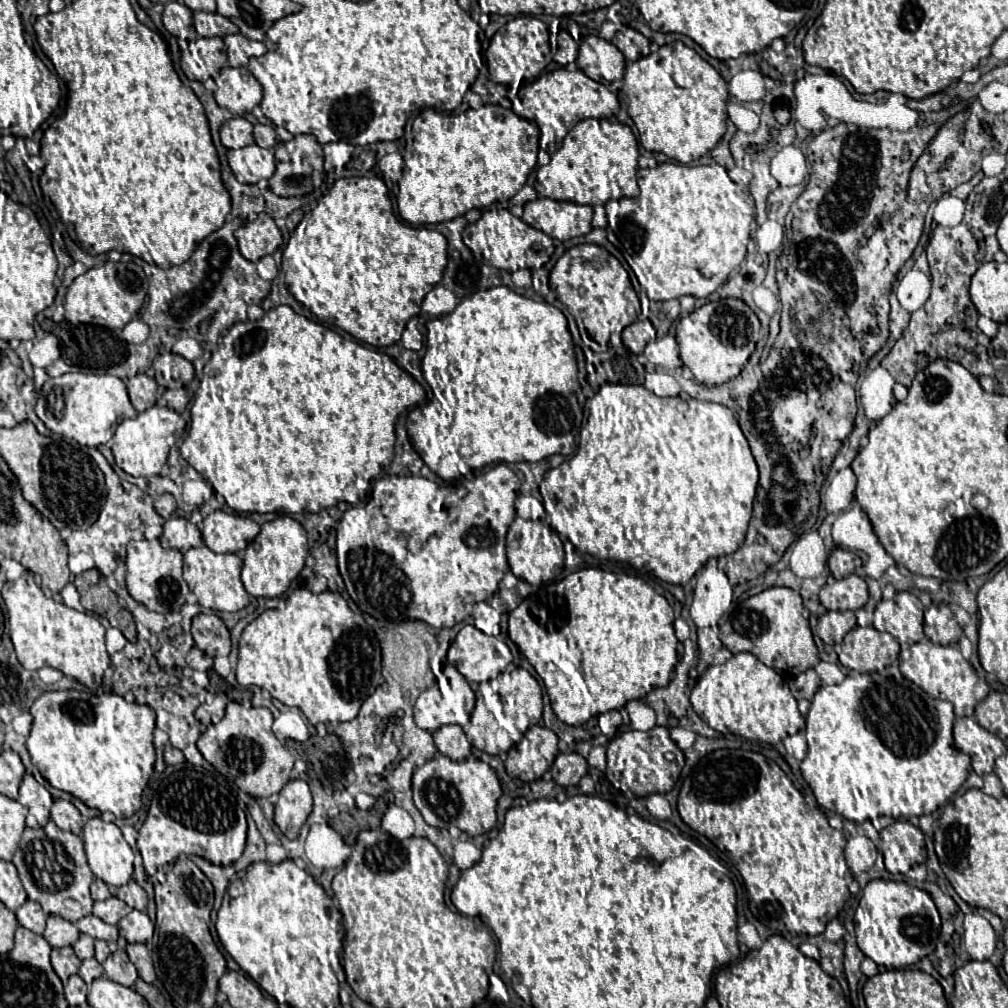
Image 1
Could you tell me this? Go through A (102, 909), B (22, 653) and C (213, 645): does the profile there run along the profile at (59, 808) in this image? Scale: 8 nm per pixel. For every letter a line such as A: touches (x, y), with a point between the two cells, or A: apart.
A: apart
B: apart
C: apart

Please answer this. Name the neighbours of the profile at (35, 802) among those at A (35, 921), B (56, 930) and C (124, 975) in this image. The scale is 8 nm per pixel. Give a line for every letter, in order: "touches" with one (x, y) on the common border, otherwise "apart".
A: apart
B: apart
C: apart

